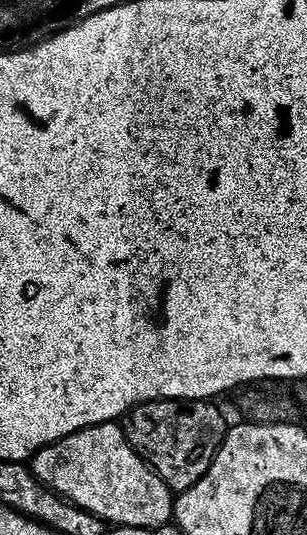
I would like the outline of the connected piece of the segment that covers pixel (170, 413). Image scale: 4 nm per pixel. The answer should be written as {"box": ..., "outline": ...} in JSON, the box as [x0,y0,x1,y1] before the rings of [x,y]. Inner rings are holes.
{"box":[123,400,227,493],"outline":[[[148,400],[123,417],[127,442],[174,493],[189,488],[211,466],[227,431],[225,416],[209,400]]]}

